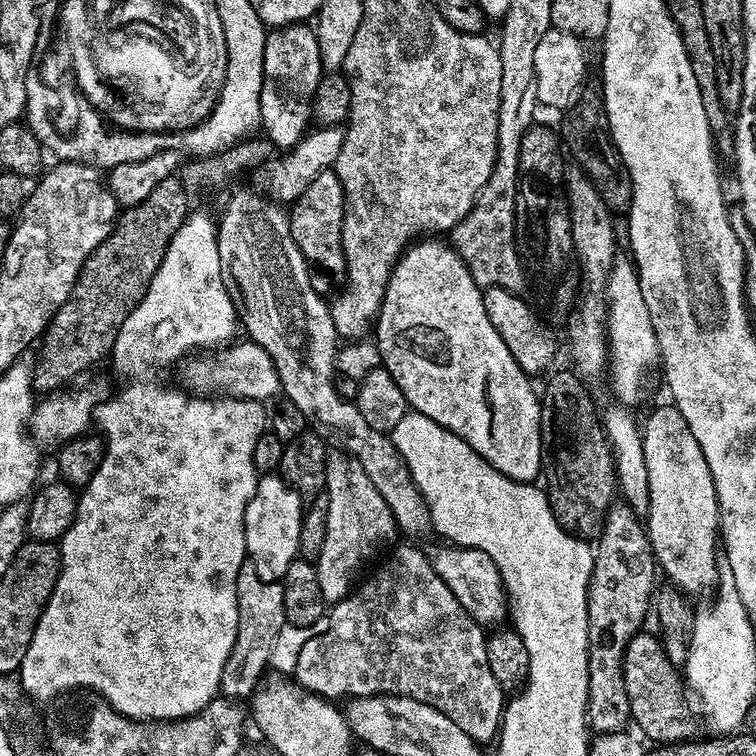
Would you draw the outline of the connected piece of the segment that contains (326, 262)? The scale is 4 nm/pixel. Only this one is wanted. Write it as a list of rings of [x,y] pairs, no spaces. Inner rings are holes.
[[[334,170],[318,174],[303,197],[295,202],[290,212],[294,242],[304,252],[307,263],[316,264],[320,276],[339,285],[347,277],[346,254],[342,234],[344,233],[344,187]]]

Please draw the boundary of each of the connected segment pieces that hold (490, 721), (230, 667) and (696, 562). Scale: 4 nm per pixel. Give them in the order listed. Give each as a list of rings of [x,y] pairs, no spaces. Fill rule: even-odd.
[[[400,548],[362,584],[331,609],[326,620],[328,629],[306,642],[302,658],[298,658],[296,683],[329,702],[339,701],[339,696],[414,698],[446,714],[450,722],[462,726],[479,745],[487,745],[487,740],[495,741],[504,723],[506,693],[490,670],[486,654],[488,636],[435,572],[431,559],[416,548]]]
[[[245,563],[238,578],[238,610],[240,611],[238,642],[234,642],[230,662],[226,662],[220,691],[229,700],[248,702],[255,696],[262,677],[269,671],[278,637],[284,628],[289,627],[283,597],[283,583],[262,582],[252,563]]]
[[[658,408],[642,426],[644,437],[644,453],[646,454],[646,470],[650,474],[650,510],[646,517],[646,529],[652,542],[653,554],[659,571],[669,576],[671,583],[680,592],[700,592],[707,586],[708,580],[719,581],[722,569],[716,565],[716,548],[721,547],[720,503],[716,493],[714,474],[706,462],[706,454],[702,446],[698,446],[698,438],[690,430],[686,418],[679,408]]]

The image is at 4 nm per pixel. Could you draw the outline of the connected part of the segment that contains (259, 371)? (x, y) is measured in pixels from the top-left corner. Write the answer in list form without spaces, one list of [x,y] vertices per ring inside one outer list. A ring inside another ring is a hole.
[[[251,342],[240,343],[233,343],[215,354],[205,355],[203,358],[189,359],[183,365],[183,368],[185,367],[184,380],[189,384],[187,387],[196,394],[223,394],[225,397],[238,400],[268,402],[271,396],[279,397],[282,392],[279,372],[275,368],[270,354],[260,345]]]

